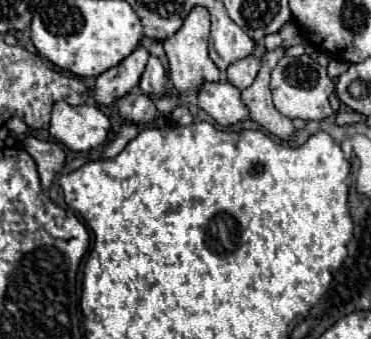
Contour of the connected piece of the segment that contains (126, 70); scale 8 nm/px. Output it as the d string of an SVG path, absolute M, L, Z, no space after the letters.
M139 46L123 62L99 74L95 80L95 88L93 88L97 104L111 106L115 100L129 94L139 84L147 58L149 58L149 52L143 46Z

